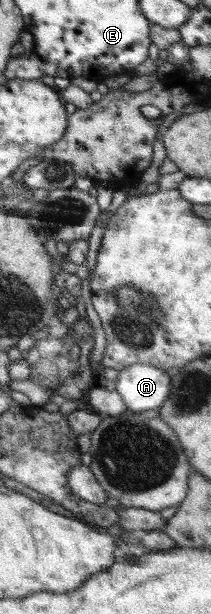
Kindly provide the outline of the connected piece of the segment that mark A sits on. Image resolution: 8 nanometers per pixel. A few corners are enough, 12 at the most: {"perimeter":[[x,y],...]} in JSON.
{"perimeter":[[139,363],[119,371],[116,391],[133,412],[167,400],[166,369]]}

